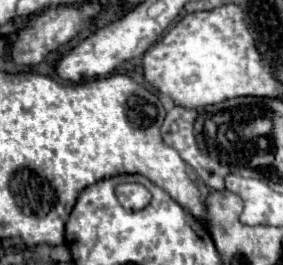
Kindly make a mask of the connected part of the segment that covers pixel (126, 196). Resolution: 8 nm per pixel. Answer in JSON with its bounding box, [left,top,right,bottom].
[116,182,152,212]

